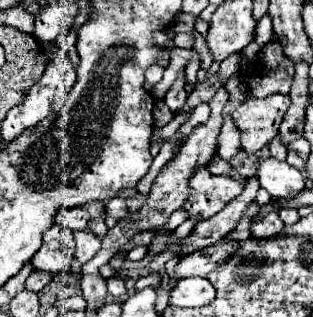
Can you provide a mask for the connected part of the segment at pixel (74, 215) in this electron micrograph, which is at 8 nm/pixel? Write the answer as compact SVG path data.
M89 202L89 204L83 204L83 206L73 206L73 208L61 208L57 212L57 218L55 222L67 226L69 230L85 230L87 228L87 222L93 218L93 216L99 216L101 214L101 204L99 202Z

